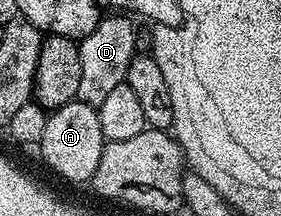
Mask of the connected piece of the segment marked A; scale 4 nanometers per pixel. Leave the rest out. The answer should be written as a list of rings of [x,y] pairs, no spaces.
[[[74,100],[48,113],[46,131],[42,131],[38,152],[58,176],[65,177],[68,181],[91,182],[98,167],[98,159],[102,159],[105,139],[96,111],[97,106]]]

